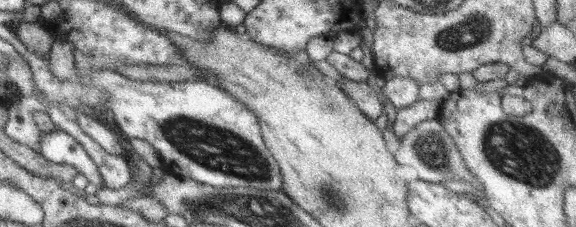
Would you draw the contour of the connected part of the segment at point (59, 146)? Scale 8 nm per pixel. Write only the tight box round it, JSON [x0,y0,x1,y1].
[39,131,104,188]

